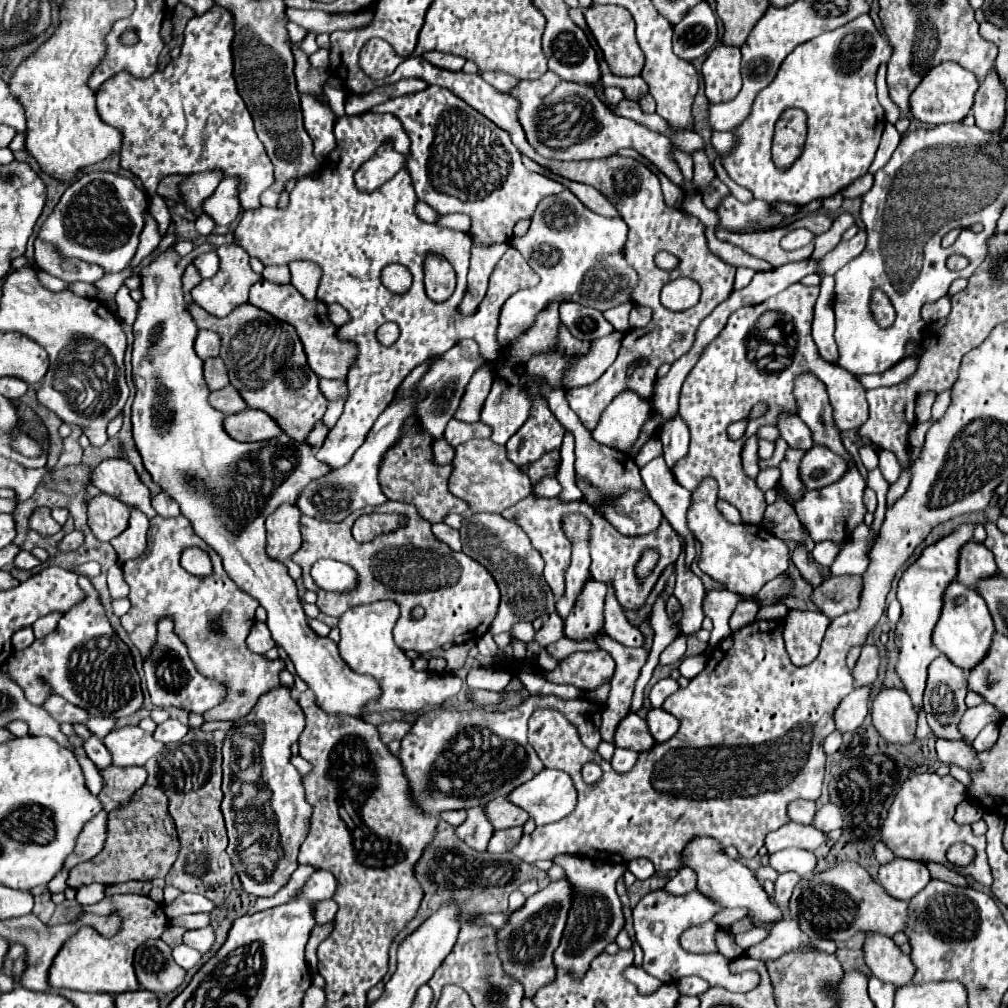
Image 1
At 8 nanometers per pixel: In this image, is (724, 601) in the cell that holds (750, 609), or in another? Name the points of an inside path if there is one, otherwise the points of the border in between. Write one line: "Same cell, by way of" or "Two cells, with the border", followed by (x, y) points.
Two cells, with the border (730, 632), (730, 627), (728, 624), (729, 619), (731, 618), (731, 615), (735, 612), (735, 609), (738, 607), (738, 604), (742, 602), (743, 599)

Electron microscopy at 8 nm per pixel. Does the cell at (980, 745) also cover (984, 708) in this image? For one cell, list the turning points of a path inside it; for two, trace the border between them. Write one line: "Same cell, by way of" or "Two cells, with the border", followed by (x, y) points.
Two cells, with the border (972, 744), (972, 742), (976, 739), (976, 736), (979, 735), (979, 733), (987, 725), (990, 725), (991, 723), (998, 724)

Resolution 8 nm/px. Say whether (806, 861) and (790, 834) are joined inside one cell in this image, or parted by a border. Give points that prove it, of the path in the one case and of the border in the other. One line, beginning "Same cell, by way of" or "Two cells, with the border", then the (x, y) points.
Two cells, with the border (770, 854), (778, 854), (779, 851), (787, 850), (788, 848), (804, 849), (807, 851), (814, 852)

